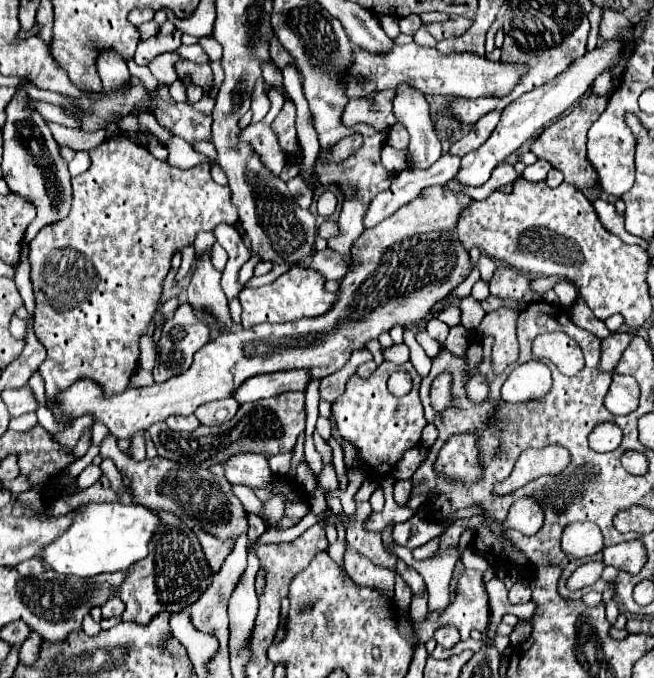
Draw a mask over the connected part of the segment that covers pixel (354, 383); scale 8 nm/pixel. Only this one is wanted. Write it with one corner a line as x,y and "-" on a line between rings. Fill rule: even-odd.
383,362
381,368
377,368
371,374
369,380
361,380
359,376
353,376
347,382
347,390
343,394
345,398
335,400
335,404
333,404
341,436
349,438
349,442
359,450
361,458
365,458
371,464
375,474
387,474
407,448
413,448
419,444
421,432
427,426
427,420
423,416
423,406
419,400
419,382
421,382
421,376
415,372
413,364
407,362
407,364
397,366
393,362
-
397,370
407,370
413,378
413,388
403,398
395,398
387,390
387,378
-
353,396
361,396
361,408
355,404
357,400
351,400
-
363,396
367,398
365,400
367,406
363,404
-
337,402
343,402
343,404
339,406
-
365,408
367,408
367,414
365,414

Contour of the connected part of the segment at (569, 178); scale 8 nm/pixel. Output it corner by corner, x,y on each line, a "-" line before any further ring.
583,96
581,102
567,116
563,116
561,120
557,120
549,128
545,128
543,134
531,146
533,154
547,160
553,168
561,170
563,176
565,176
565,182
575,186
575,188
595,188
595,186
599,186
599,178
595,176
595,170
591,168
591,164
585,156
585,152
587,152
585,142
587,142
587,130
599,118
599,114
603,114
605,106
607,106
607,98

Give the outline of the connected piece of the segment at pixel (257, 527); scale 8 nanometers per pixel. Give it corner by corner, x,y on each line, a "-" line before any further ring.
249,514
247,520
249,520
249,540
253,542
255,538
259,538
265,532
265,524
257,514

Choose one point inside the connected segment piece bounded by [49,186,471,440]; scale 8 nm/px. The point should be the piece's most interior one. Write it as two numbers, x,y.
401,268

